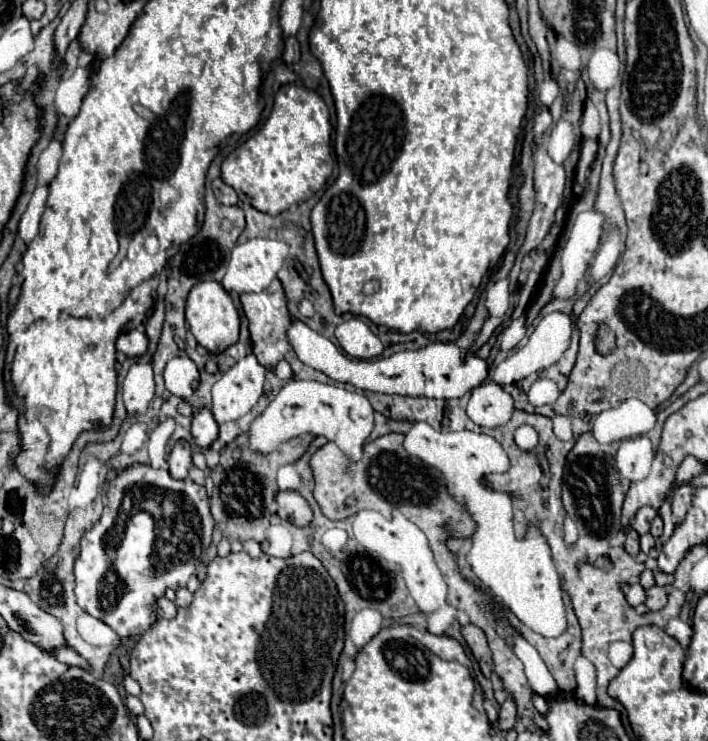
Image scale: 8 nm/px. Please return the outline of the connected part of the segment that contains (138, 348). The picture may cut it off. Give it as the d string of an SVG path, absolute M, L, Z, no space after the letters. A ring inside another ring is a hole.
M133 329L129 333L119 335L117 339L117 349L125 355L125 357L143 357L147 351L147 335L139 329Z

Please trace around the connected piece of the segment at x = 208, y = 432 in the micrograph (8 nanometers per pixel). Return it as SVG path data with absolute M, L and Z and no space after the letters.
M203 407L203 409L199 409L199 413L193 415L191 435L193 435L193 441L203 449L207 449L217 439L217 423L209 409Z

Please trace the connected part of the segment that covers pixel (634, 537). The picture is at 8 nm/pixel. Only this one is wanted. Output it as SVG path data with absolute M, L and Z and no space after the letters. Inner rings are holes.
M627 529L627 539L625 539L625 551L635 557L639 553L639 535L633 529Z

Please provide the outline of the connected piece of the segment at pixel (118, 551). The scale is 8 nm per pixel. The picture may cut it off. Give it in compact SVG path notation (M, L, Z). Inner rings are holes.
M133 465L127 467L125 471L121 471L111 483L109 483L109 491L107 491L107 505L103 509L101 519L97 521L97 525L87 531L81 539L81 553L75 559L75 595L77 595L77 603L81 609L85 609L89 615L105 621L119 637L133 637L133 635L141 635L145 633L155 621L157 621L157 613L155 613L155 603L157 599L161 599L165 595L165 589L177 589L177 587L185 587L187 579L195 573L195 567L201 561L201 553L203 549L211 543L211 533L213 533L213 515L211 515L211 505L209 505L209 497L203 485L193 483L189 477L187 479L173 479L171 473L167 469L153 469L149 465Z

